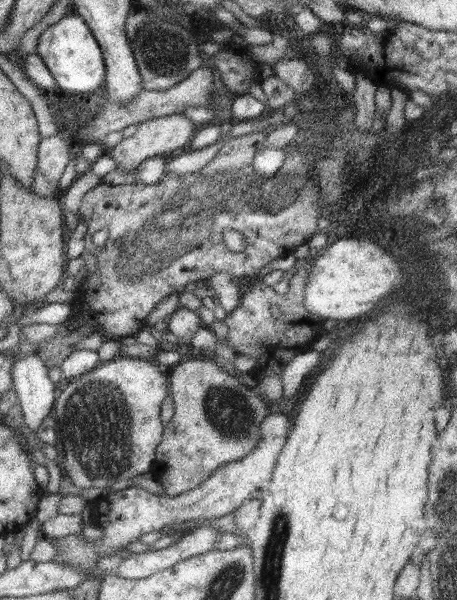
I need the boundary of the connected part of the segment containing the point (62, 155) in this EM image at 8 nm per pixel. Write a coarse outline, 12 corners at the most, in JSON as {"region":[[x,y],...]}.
{"region":[[61,136],[37,145],[39,172],[54,188],[70,162],[69,145]]}

